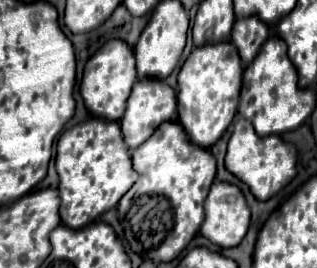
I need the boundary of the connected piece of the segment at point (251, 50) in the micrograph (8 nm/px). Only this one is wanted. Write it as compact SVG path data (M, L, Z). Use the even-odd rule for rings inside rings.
M248 16L234 22L232 44L238 48L244 66L250 64L250 60L254 60L254 56L258 54L258 48L266 42L268 36L270 36L270 30L258 16Z

